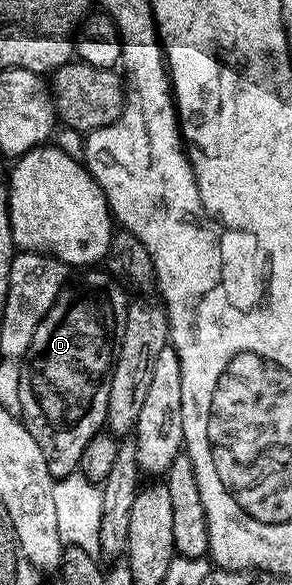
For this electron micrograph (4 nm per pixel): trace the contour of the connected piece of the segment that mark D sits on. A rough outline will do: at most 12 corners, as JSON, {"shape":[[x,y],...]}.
{"shape":[[87,270],[42,318],[23,425],[52,478],[104,431],[129,296]]}

